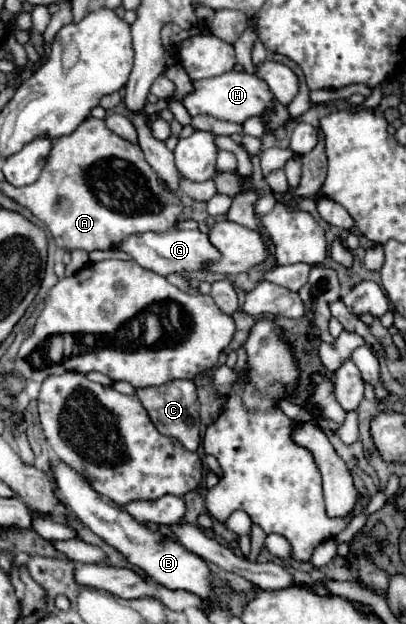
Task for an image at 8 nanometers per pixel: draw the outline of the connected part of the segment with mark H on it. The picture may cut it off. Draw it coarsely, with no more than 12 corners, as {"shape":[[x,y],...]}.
{"shape":[[244,71],[192,81],[194,115],[244,123],[274,97]]}

